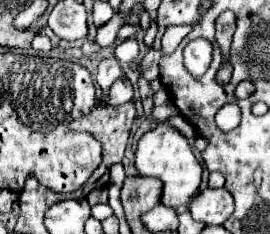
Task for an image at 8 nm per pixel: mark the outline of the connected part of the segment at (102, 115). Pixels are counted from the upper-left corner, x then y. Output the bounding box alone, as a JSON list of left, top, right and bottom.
[69,103,135,199]

